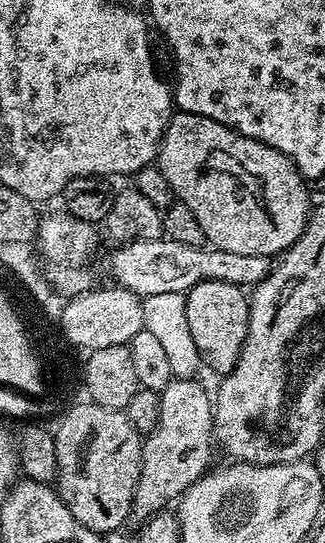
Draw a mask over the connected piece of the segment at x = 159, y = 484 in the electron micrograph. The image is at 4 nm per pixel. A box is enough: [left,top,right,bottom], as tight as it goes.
[132,378,214,520]

